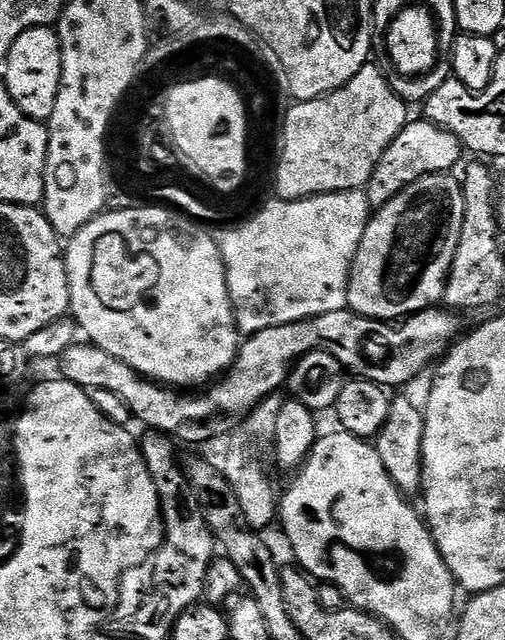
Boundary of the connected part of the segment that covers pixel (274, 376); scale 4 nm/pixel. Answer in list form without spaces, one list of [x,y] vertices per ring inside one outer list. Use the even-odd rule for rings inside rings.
[[[431,307],[393,325],[388,321],[373,321],[371,317],[362,317],[344,308],[300,323],[268,327],[268,331],[249,334],[239,344],[234,364],[197,395],[151,381],[128,367],[128,363],[89,343],[75,343],[62,353],[61,376],[87,391],[101,387],[115,392],[128,403],[128,411],[135,422],[143,421],[146,429],[167,434],[175,442],[198,445],[201,441],[224,436],[229,429],[230,432],[237,430],[268,394],[279,392],[287,384],[291,369],[309,353],[324,351],[332,355],[347,374],[364,381],[374,381],[383,387],[406,385],[445,357],[450,346],[459,340],[458,317],[457,312],[445,307]]]

